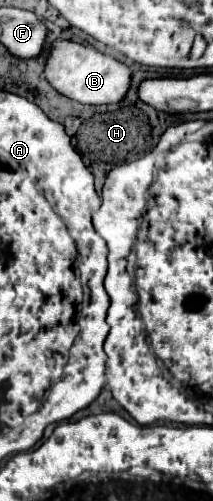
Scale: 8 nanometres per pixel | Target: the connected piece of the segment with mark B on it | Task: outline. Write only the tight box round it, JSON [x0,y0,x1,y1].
[44,39,132,105]

